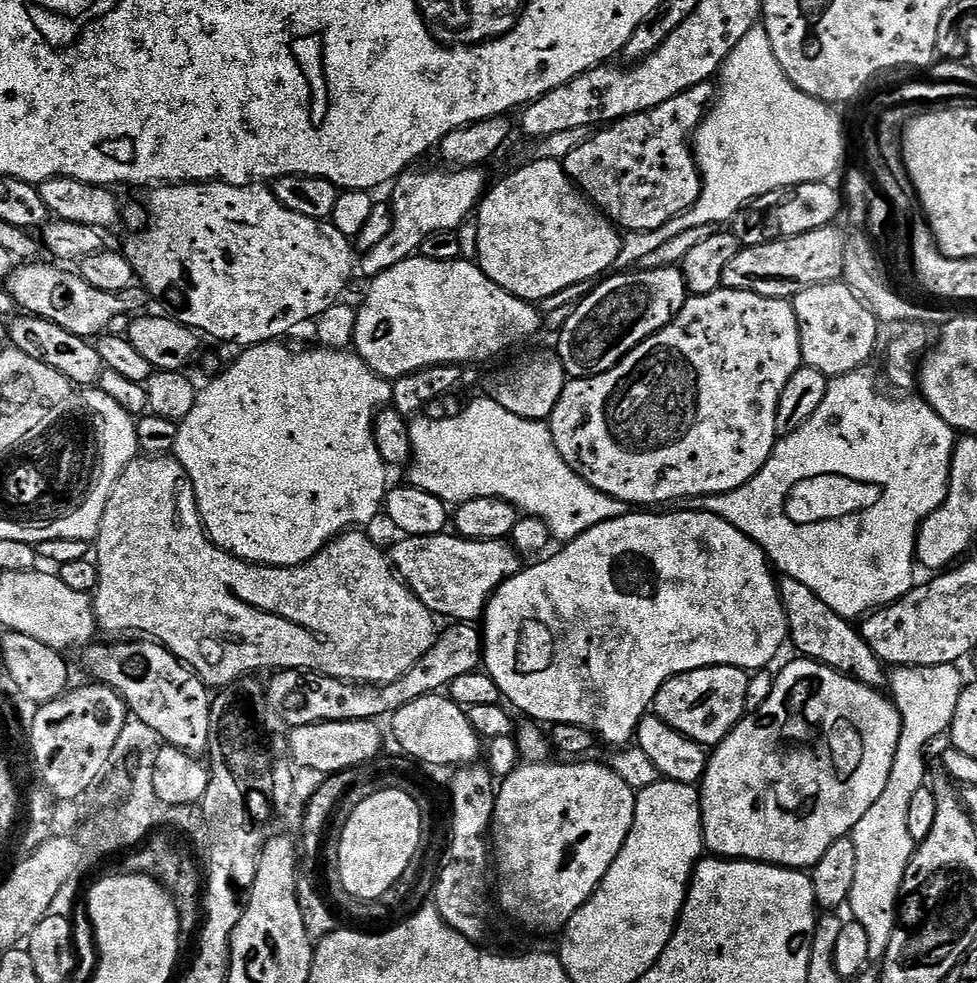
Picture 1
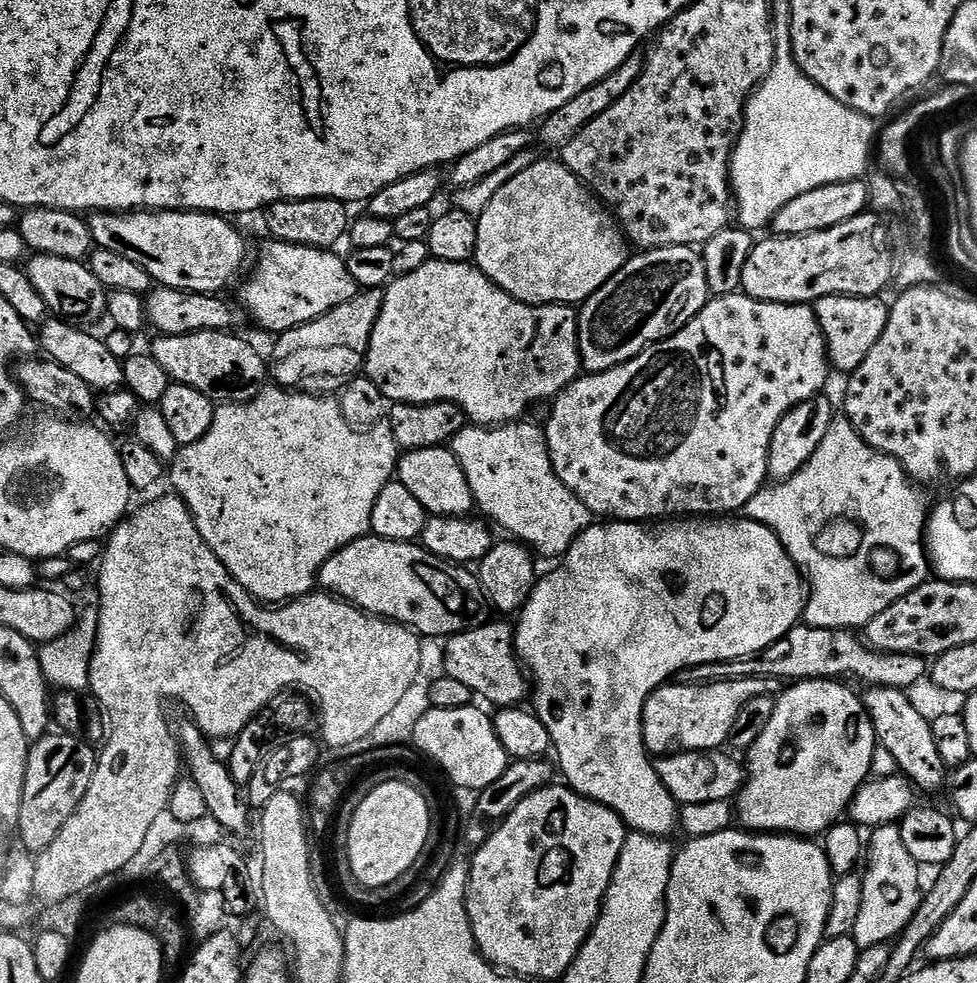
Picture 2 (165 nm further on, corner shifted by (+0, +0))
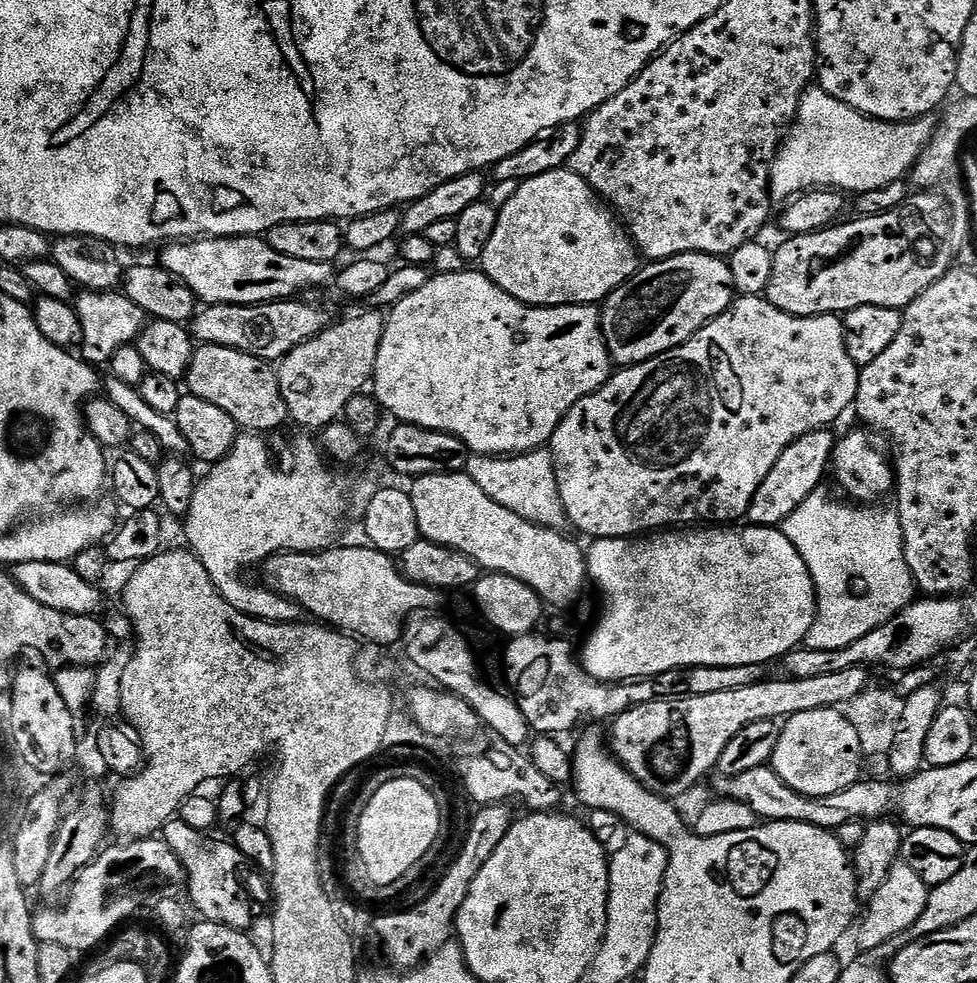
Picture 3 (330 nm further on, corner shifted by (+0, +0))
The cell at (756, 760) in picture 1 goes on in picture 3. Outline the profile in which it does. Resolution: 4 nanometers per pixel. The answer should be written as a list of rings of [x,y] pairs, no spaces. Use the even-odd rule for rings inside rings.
[[[838,708],[806,710],[783,721],[778,746],[770,767],[794,790],[807,796],[825,796],[841,792],[861,779],[858,730],[842,716]]]

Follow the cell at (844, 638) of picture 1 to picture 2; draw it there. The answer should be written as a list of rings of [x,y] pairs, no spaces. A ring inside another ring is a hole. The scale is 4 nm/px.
[[[868,688],[863,691],[861,700],[864,708],[867,710],[868,717],[871,718],[874,726],[877,743],[879,747],[888,752],[888,756],[894,759],[897,769],[901,775],[906,777],[919,791],[936,792],[948,778],[948,769],[942,762],[941,754],[938,752],[938,746],[934,743],[934,736],[931,721],[910,702],[909,696],[903,689],[898,688]]]

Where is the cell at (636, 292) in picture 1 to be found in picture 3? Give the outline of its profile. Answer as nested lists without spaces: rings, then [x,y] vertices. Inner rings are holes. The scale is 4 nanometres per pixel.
[[[687,252],[665,260],[654,260],[645,263],[599,305],[600,333],[604,336],[613,365],[641,364],[658,354],[674,350],[679,344],[685,344],[703,324],[723,314],[732,305],[733,299],[732,275],[727,263],[719,256]]]

